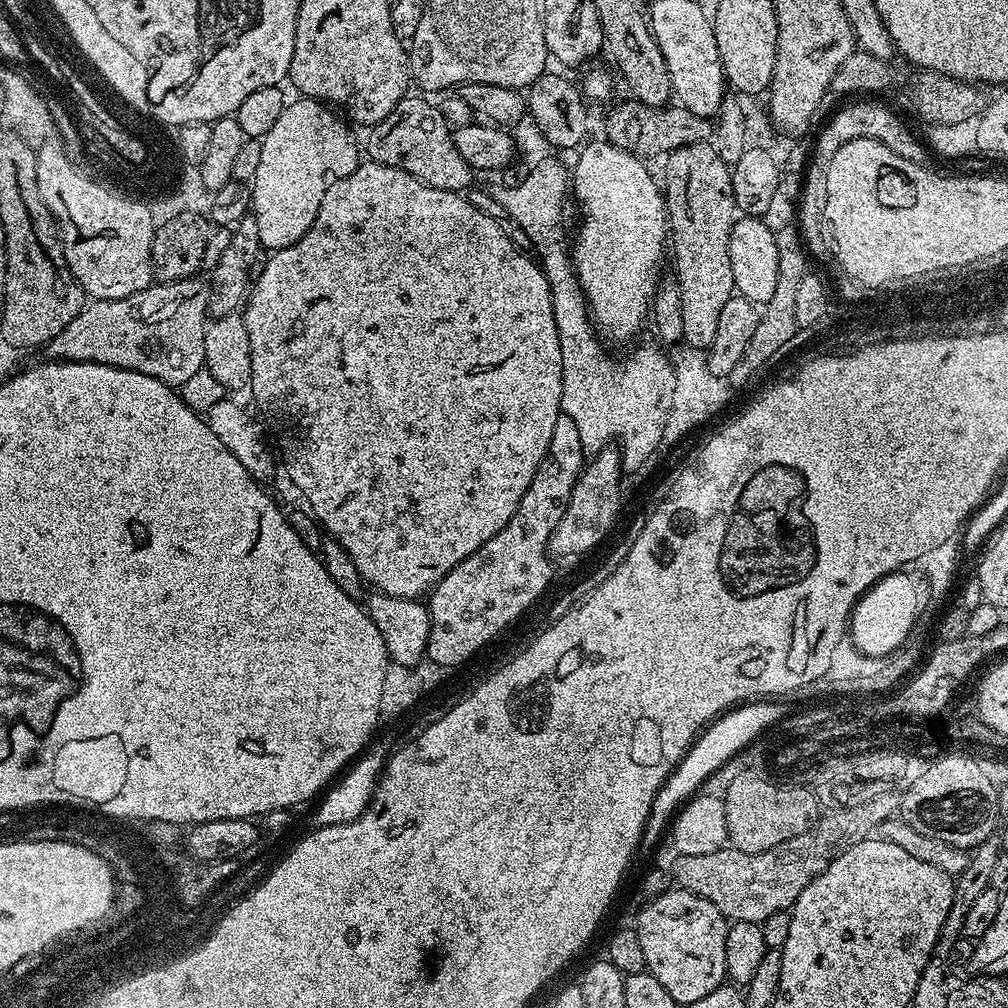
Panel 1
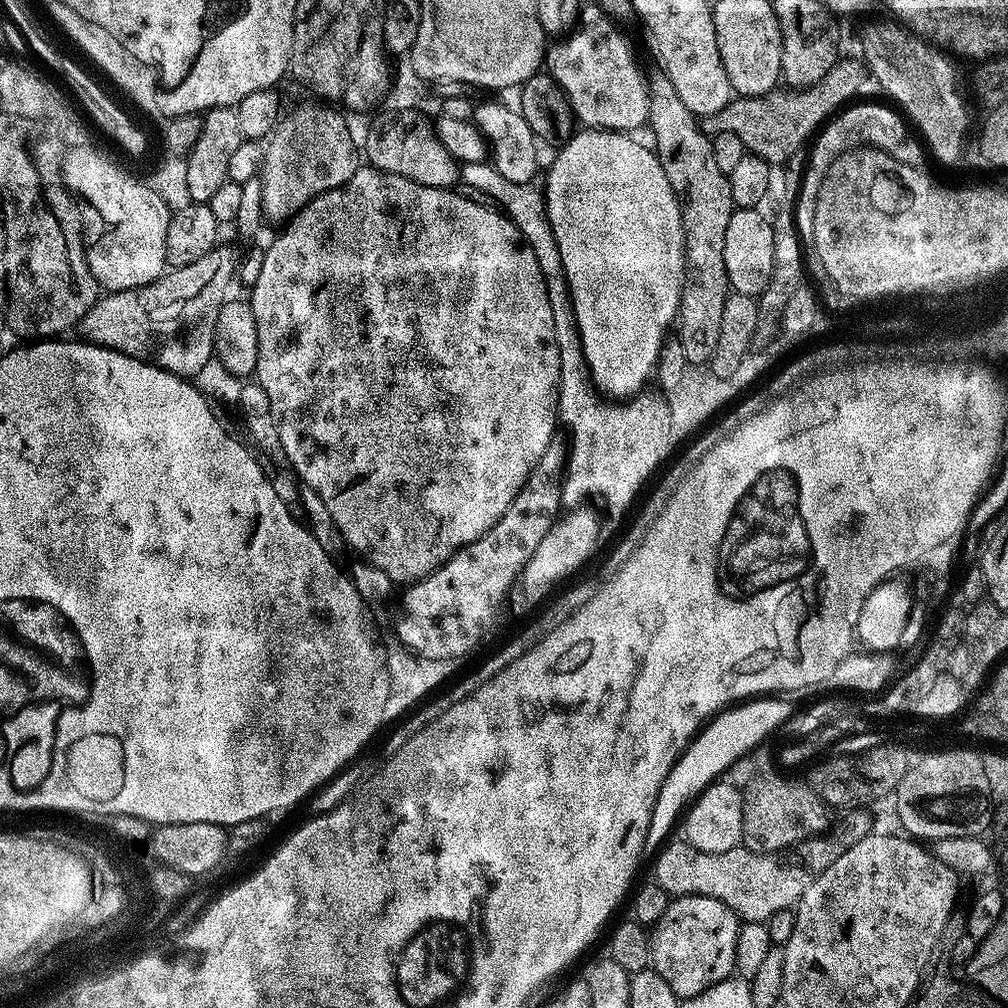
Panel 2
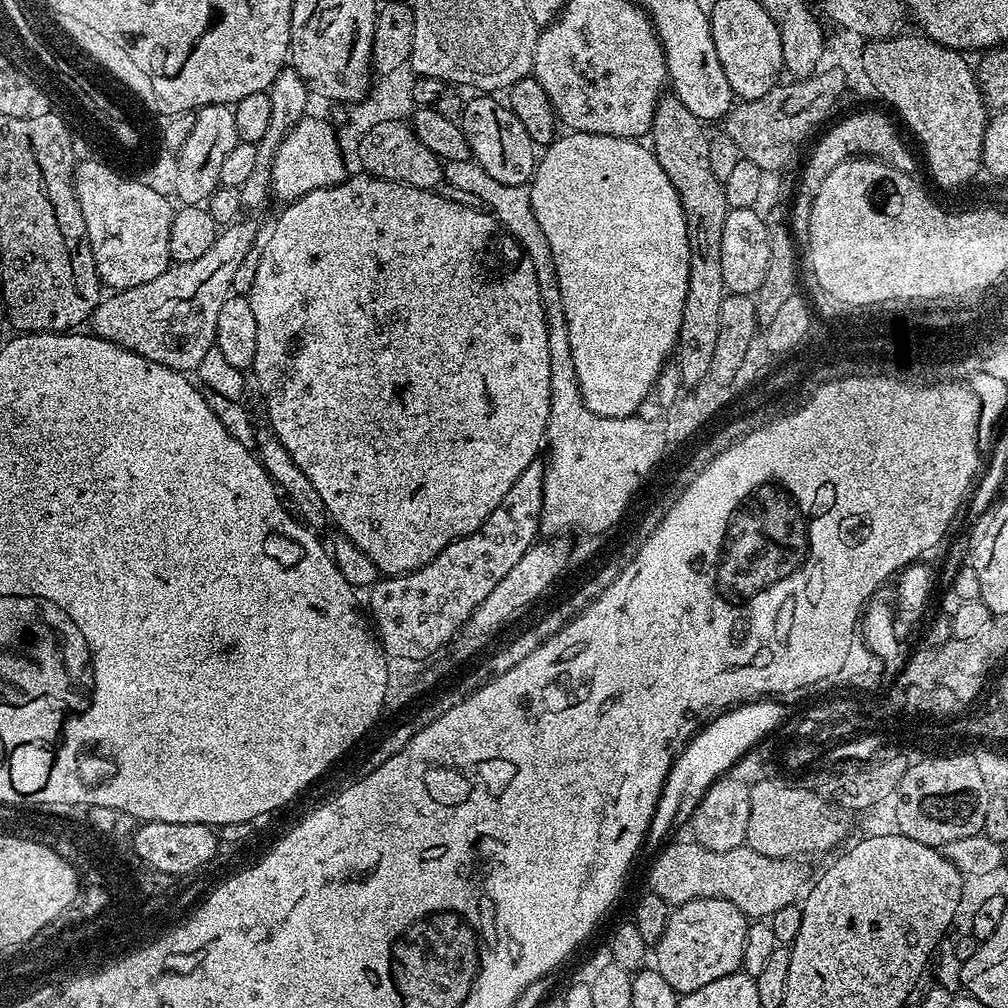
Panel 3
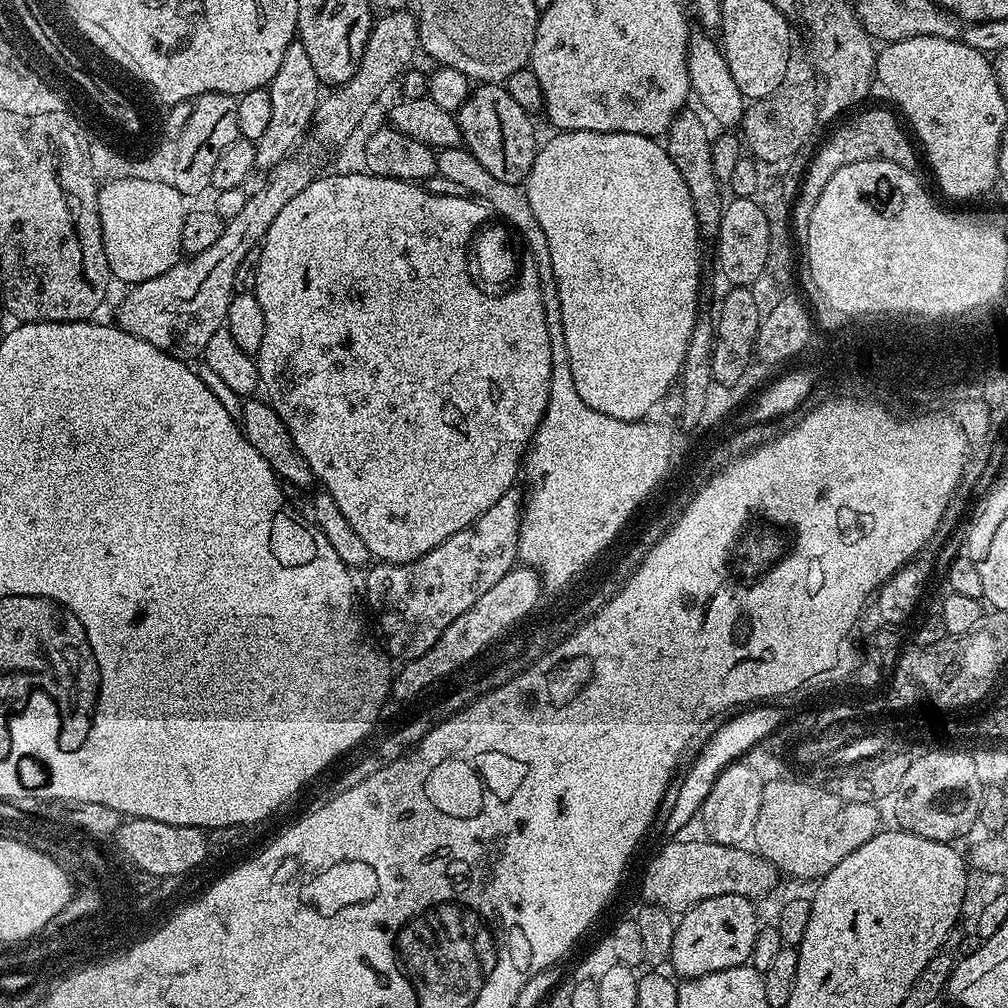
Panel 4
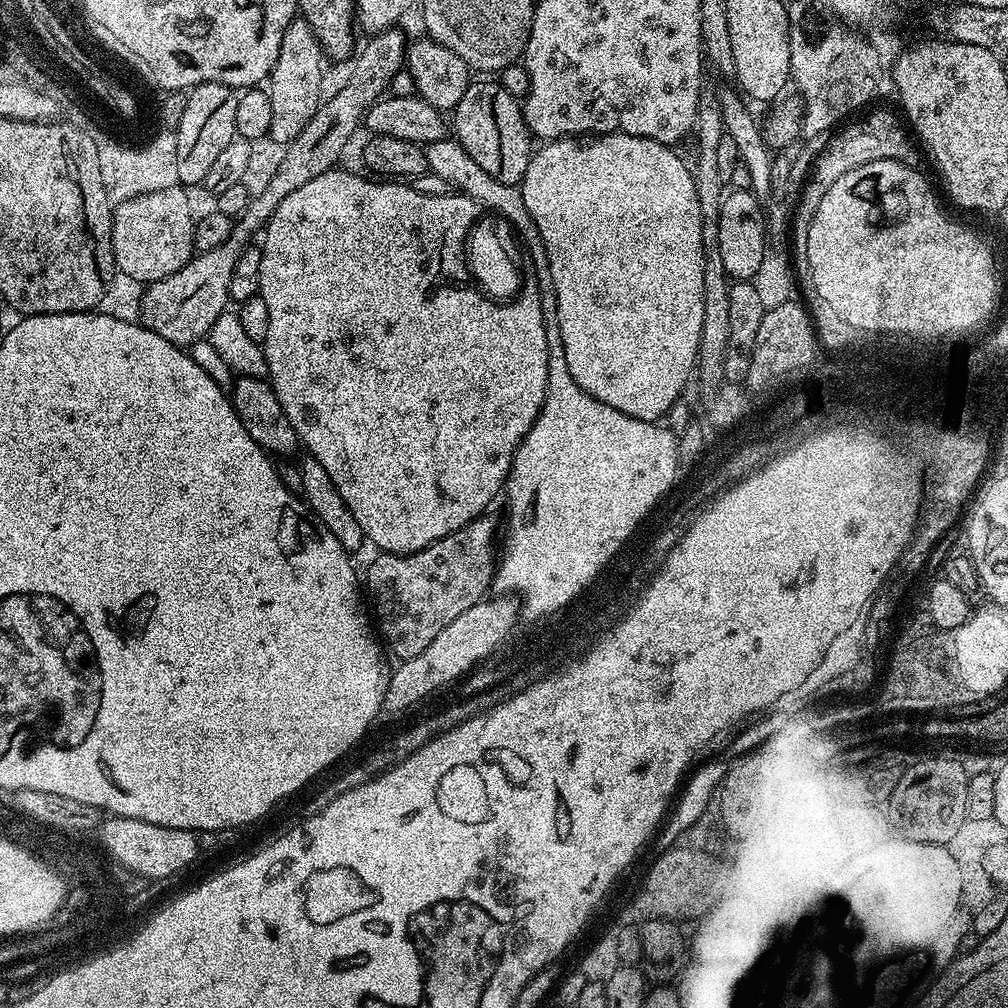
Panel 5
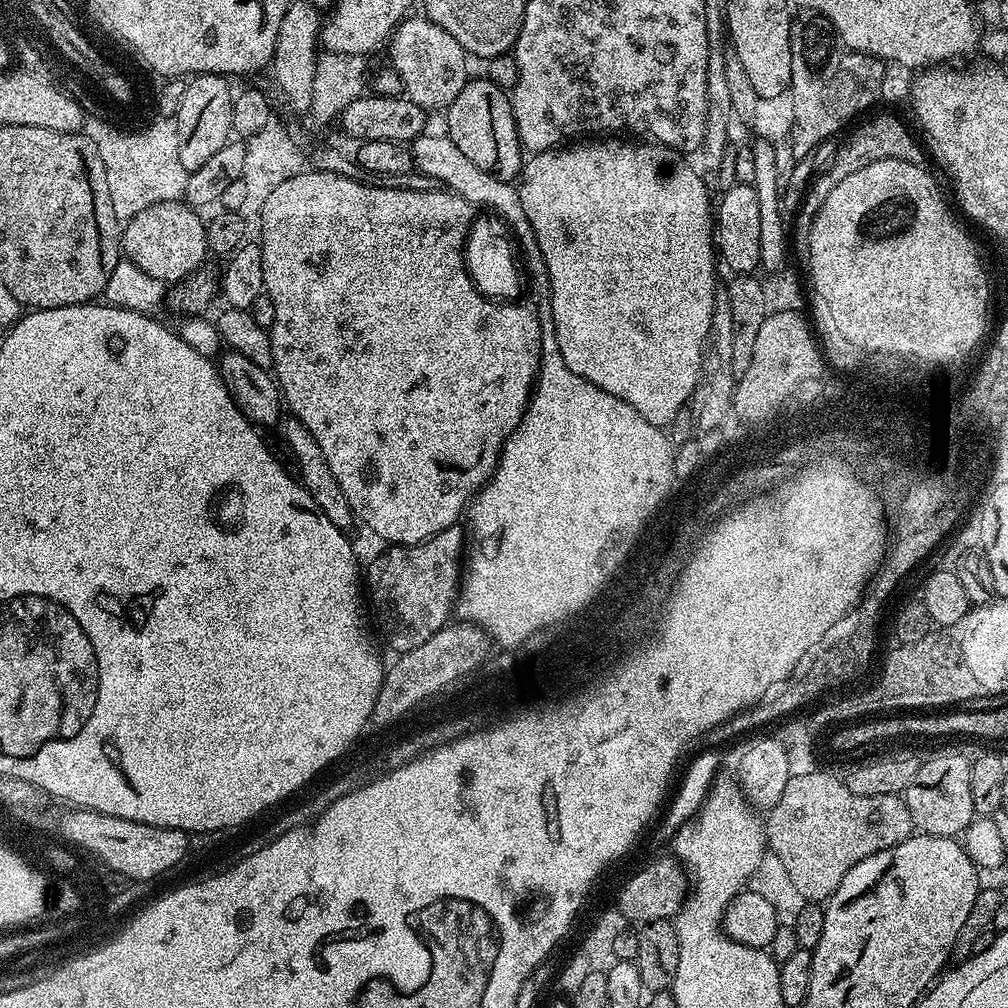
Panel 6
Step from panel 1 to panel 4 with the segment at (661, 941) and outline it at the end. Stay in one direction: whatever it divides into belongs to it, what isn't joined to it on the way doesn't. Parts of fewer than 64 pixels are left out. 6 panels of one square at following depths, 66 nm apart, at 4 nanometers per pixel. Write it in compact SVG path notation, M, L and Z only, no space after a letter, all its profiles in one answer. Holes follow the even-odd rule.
M722 894L698 902L683 913L674 934L671 971L680 978L699 978L747 965L756 948L756 908L752 904L747 896Z

